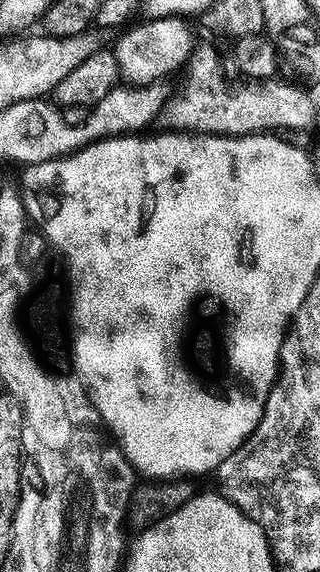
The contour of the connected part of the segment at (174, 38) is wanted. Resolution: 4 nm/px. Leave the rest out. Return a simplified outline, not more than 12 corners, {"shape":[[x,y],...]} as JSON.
{"shape":[[186,18],[134,24],[115,44],[131,85],[165,81],[195,48]]}

